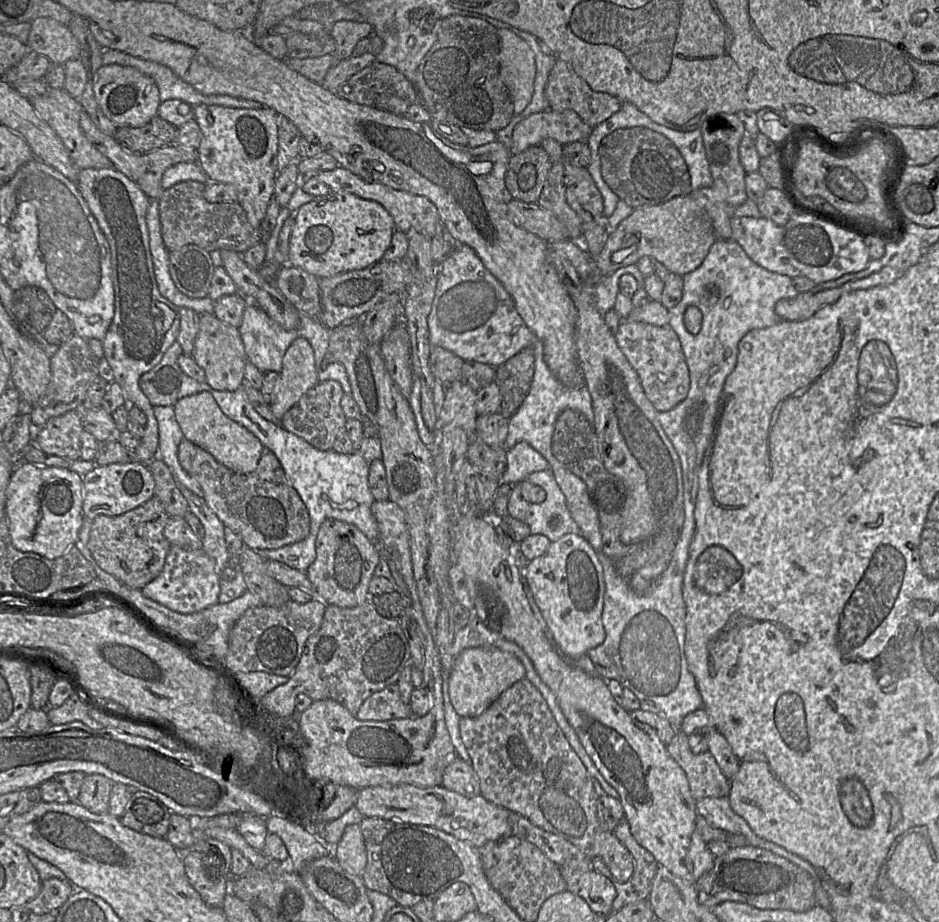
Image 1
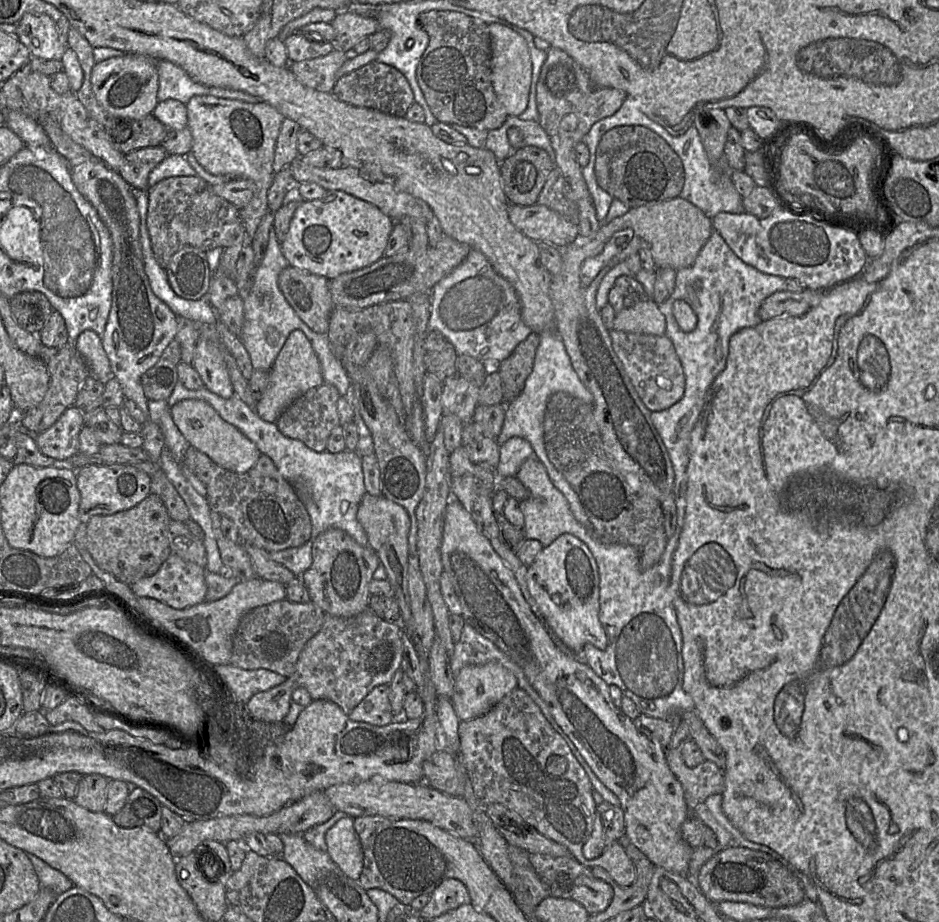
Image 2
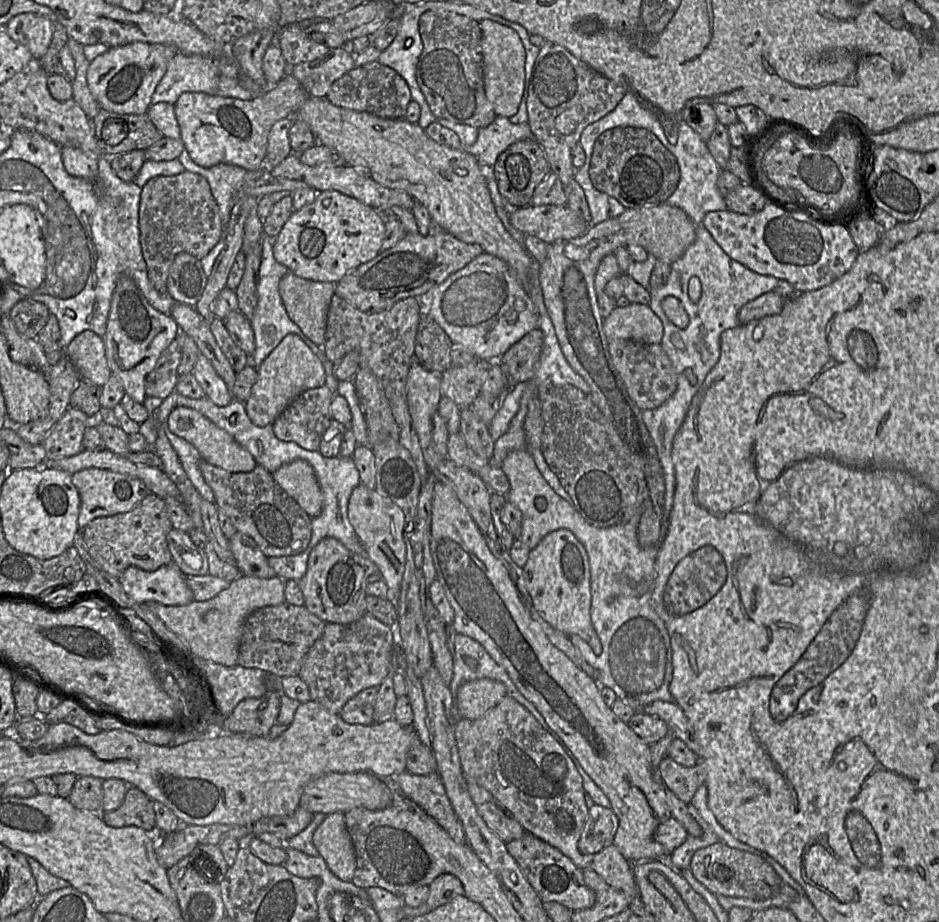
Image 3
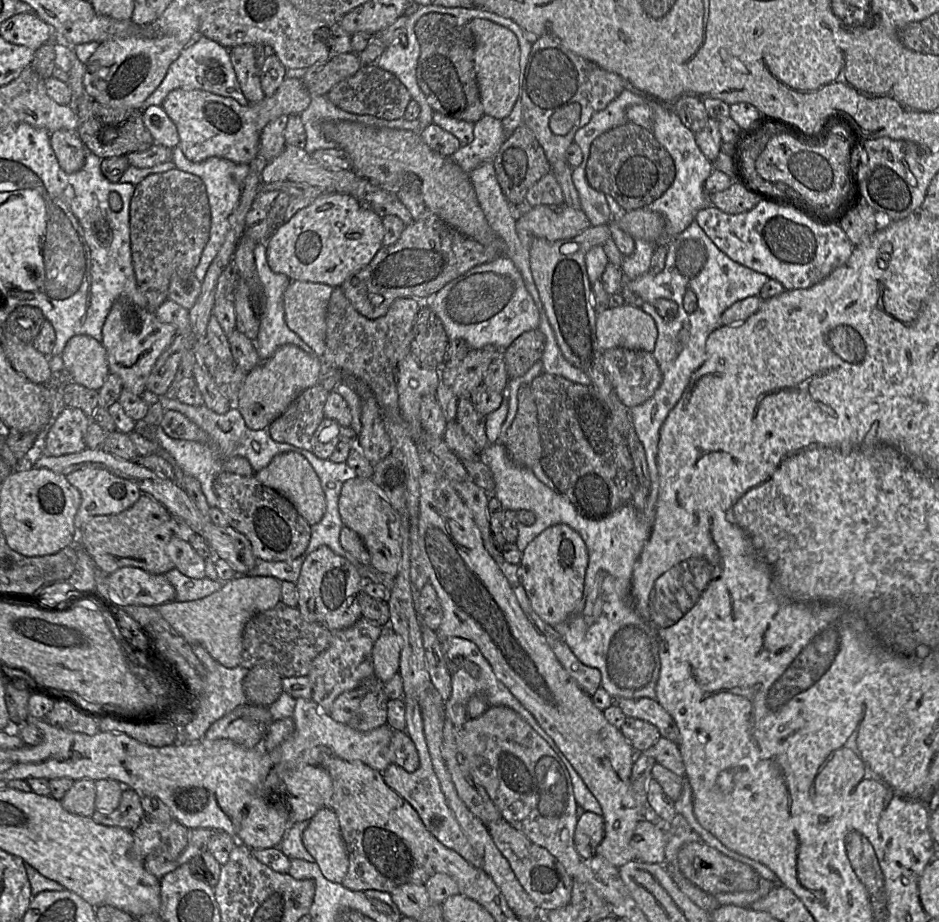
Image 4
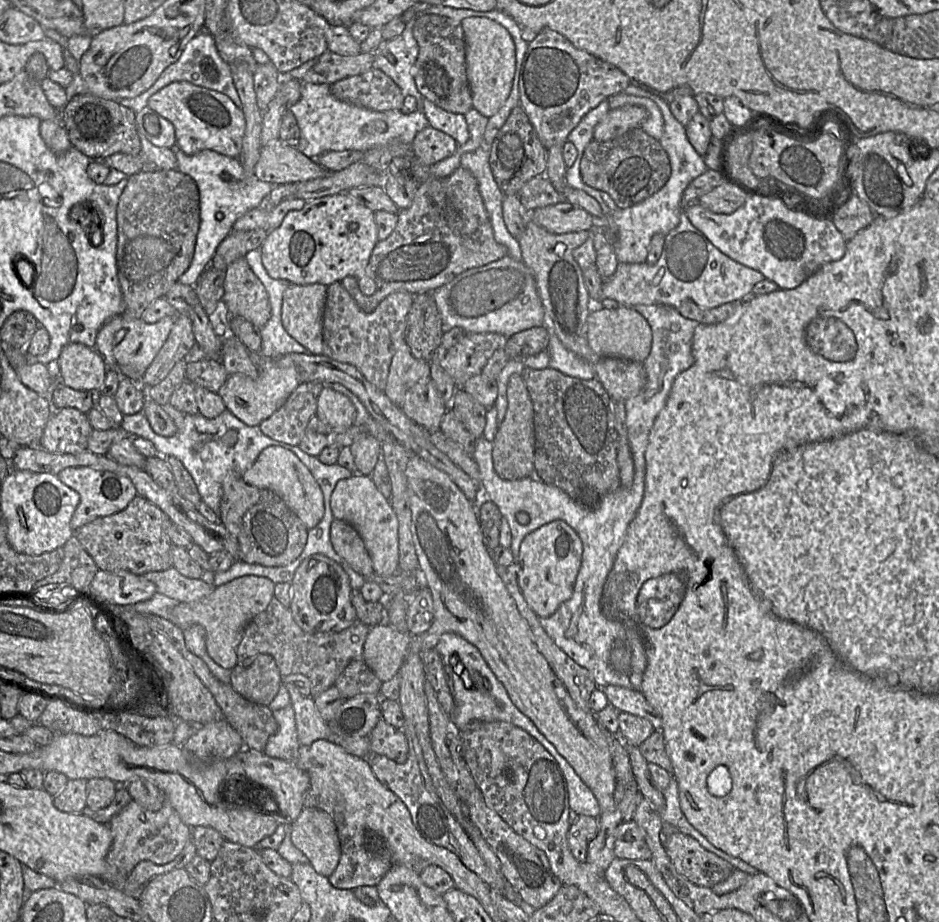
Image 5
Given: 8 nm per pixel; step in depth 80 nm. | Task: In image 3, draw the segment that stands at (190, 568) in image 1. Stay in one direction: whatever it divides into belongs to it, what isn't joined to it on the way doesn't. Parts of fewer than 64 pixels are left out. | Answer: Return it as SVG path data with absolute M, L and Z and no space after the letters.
M172 561L152 572L130 566L118 580L125 593L136 603L158 602L166 606L181 606L194 600L186 576Z

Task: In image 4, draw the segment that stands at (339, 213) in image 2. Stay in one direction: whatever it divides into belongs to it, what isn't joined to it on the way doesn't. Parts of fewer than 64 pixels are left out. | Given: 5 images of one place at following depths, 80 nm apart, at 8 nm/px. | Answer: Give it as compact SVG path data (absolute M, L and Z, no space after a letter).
M324 193L268 239L267 262L273 272L284 274L292 281L341 286L350 275L369 264L382 247L382 218L352 195Z

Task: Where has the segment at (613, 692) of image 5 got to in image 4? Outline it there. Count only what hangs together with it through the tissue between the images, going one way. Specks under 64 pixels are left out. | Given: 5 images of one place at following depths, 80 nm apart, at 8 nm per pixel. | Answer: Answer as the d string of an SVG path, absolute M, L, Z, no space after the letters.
M654 698L614 699L627 717L645 720L656 726L662 737L676 743L680 740L679 729L672 716Z

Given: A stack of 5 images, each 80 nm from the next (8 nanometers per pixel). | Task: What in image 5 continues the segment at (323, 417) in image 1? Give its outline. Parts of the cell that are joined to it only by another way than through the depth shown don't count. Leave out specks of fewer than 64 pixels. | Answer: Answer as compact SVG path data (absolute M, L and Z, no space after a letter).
M300 383L283 405L258 426L271 439L298 446L309 420L317 410L317 396L310 390L313 383Z

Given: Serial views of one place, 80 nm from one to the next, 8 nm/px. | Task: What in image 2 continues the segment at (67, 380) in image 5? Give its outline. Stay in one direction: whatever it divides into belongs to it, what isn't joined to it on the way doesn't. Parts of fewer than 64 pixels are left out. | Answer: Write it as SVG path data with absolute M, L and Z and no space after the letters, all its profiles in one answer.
M83 331L75 340L74 346L87 363L90 376L104 384L113 377L109 359L102 346L102 338L96 332Z

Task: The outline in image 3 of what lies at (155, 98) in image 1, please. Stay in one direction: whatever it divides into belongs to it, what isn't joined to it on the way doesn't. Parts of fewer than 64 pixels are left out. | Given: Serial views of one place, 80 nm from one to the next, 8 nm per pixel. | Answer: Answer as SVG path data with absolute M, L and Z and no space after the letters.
M133 42L111 47L90 62L86 76L89 90L102 109L126 115L145 114L169 61L177 53L174 46L159 43Z

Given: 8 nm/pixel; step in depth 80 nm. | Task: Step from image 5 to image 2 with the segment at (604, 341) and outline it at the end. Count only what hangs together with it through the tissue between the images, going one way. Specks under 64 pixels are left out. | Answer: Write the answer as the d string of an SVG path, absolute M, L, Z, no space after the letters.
M650 299L616 313L613 329L662 336L665 335L666 319L658 304Z

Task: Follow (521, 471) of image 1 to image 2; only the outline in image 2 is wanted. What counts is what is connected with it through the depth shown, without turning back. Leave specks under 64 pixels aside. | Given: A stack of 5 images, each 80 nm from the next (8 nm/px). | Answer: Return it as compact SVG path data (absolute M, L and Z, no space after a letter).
M512 437L499 447L500 459L496 466L499 478L515 477L522 463L534 456L530 442L522 437Z

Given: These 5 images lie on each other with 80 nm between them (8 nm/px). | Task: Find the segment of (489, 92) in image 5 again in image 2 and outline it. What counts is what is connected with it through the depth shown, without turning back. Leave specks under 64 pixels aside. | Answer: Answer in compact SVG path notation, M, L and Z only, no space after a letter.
M488 24L491 37L491 79L498 100L509 116L519 116L529 101L532 80L532 62L526 41L517 32L506 26Z

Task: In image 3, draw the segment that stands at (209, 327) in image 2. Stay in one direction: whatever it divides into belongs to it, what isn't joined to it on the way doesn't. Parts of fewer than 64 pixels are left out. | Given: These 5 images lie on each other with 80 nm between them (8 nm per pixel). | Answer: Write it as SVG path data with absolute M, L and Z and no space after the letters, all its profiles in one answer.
M198 354L192 373L203 389L205 397L216 405L223 407L234 400L230 389L204 355Z

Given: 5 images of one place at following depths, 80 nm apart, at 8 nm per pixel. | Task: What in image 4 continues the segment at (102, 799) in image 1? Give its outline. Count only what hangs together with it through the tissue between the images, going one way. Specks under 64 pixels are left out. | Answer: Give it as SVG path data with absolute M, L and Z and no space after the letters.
M81 779L74 781L60 802L63 808L72 814L91 817L96 810L95 797L95 781Z

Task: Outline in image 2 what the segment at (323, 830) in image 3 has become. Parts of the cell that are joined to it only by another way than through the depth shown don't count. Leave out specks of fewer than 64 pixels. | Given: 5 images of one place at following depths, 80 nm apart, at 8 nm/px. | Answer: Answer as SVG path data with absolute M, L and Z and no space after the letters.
M354 818L339 819L325 834L326 852L350 879L357 880L363 869L363 850L355 832Z

